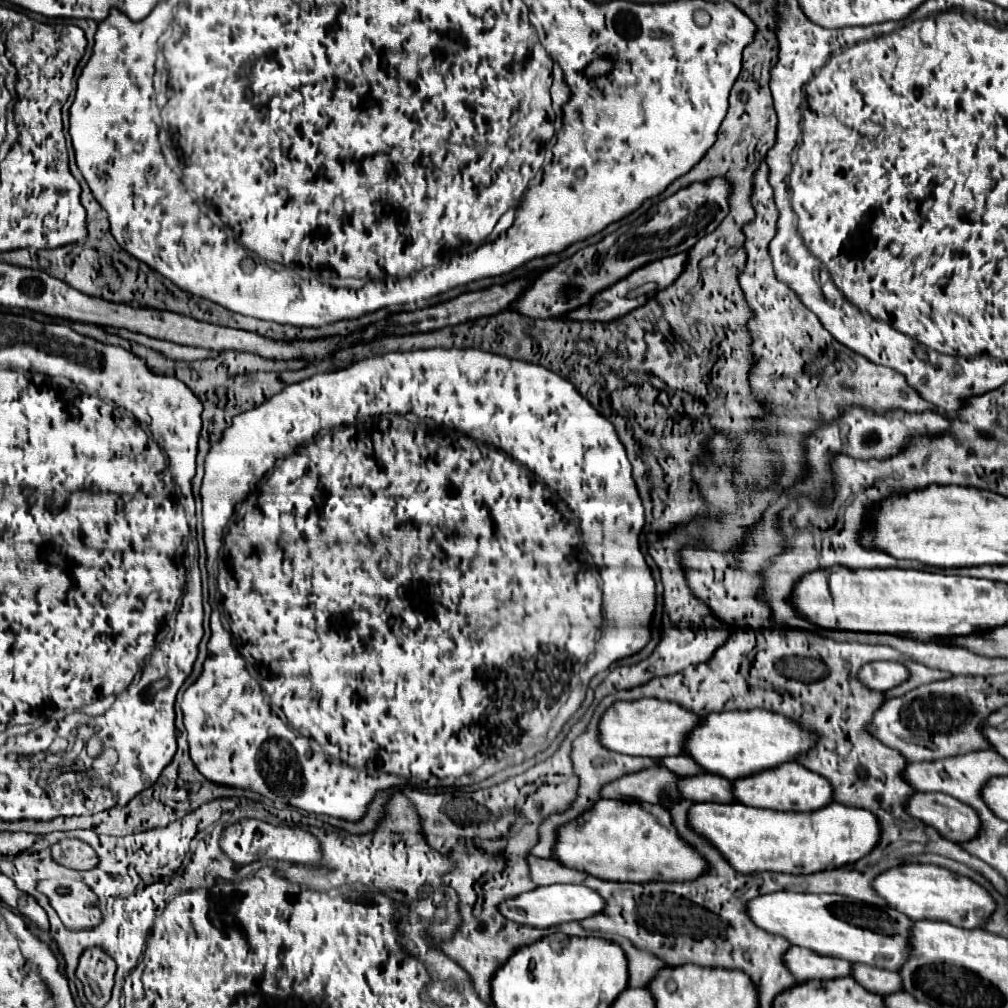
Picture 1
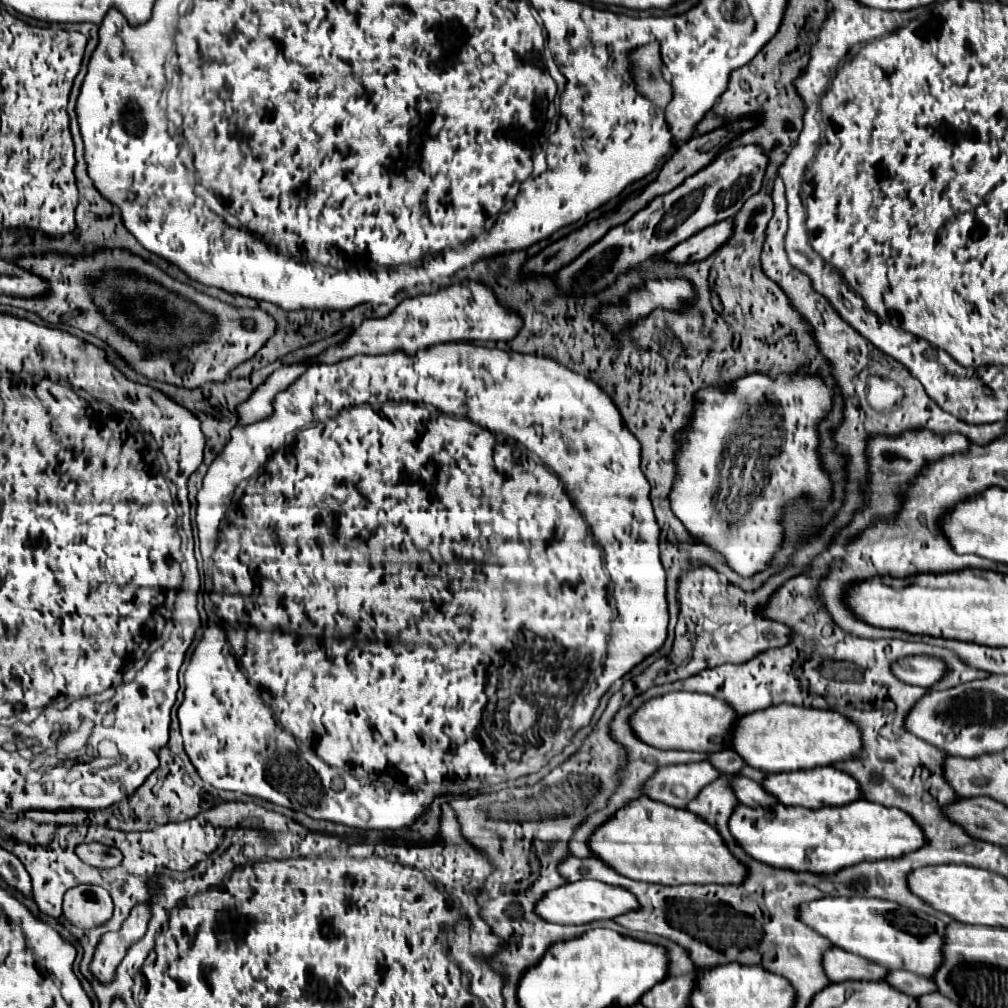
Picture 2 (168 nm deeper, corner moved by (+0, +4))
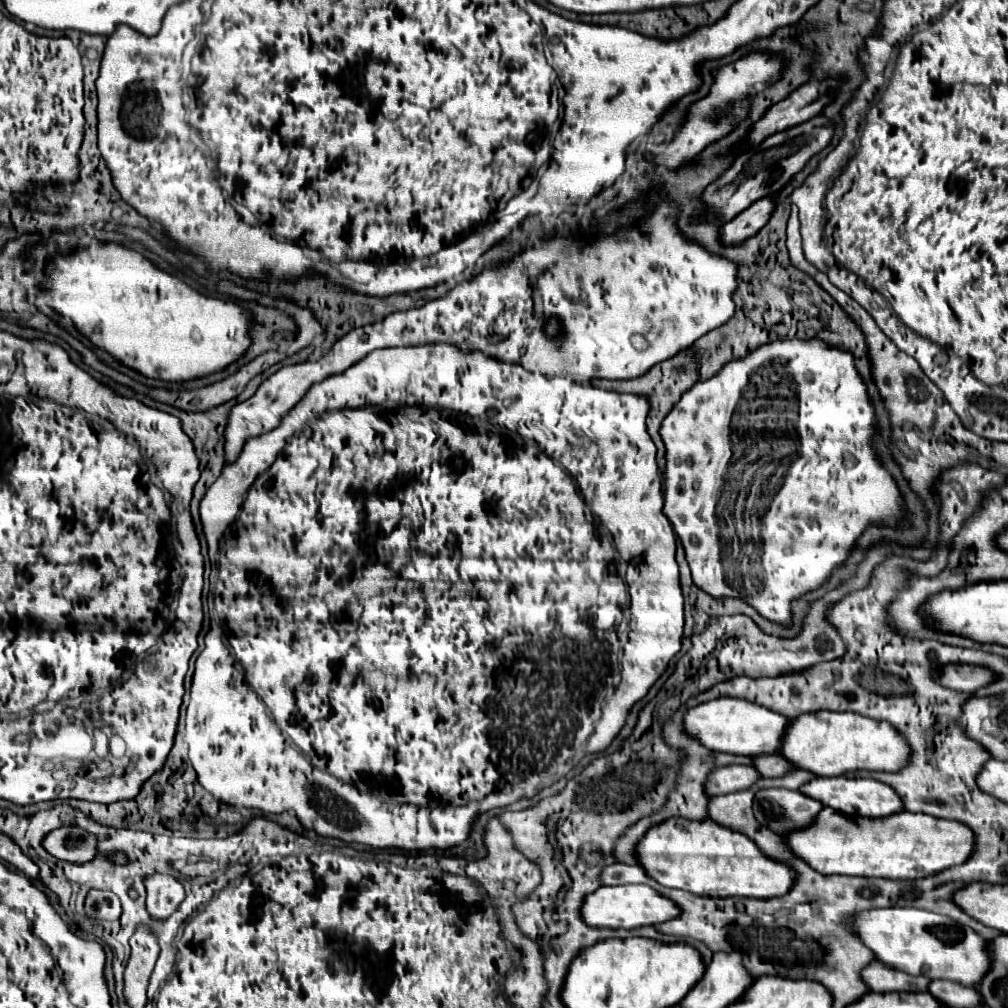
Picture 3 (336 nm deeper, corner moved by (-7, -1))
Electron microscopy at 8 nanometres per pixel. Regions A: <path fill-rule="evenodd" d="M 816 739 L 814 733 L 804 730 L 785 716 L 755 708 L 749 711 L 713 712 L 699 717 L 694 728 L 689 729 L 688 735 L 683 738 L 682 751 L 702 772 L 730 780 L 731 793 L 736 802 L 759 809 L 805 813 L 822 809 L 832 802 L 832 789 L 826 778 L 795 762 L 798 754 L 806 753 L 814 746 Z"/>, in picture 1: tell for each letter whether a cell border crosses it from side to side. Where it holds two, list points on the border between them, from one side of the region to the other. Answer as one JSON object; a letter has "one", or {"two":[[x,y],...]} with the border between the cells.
{"A":{"two":[[794,761],[785,761],[774,767],[743,775],[731,781]]}}

